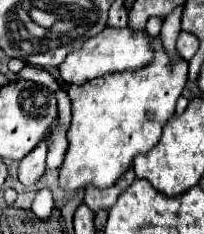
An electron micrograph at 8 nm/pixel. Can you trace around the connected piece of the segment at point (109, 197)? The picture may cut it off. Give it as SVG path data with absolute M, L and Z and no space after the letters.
M129 170L127 172L127 176L123 176L123 182L119 184L119 186L113 186L111 190L85 190L85 204L97 214L99 210L109 210L111 206L113 206L113 202L117 200L117 196L121 194L121 190L129 184L129 182L133 182L133 178L135 178L135 174L133 174L133 170Z

